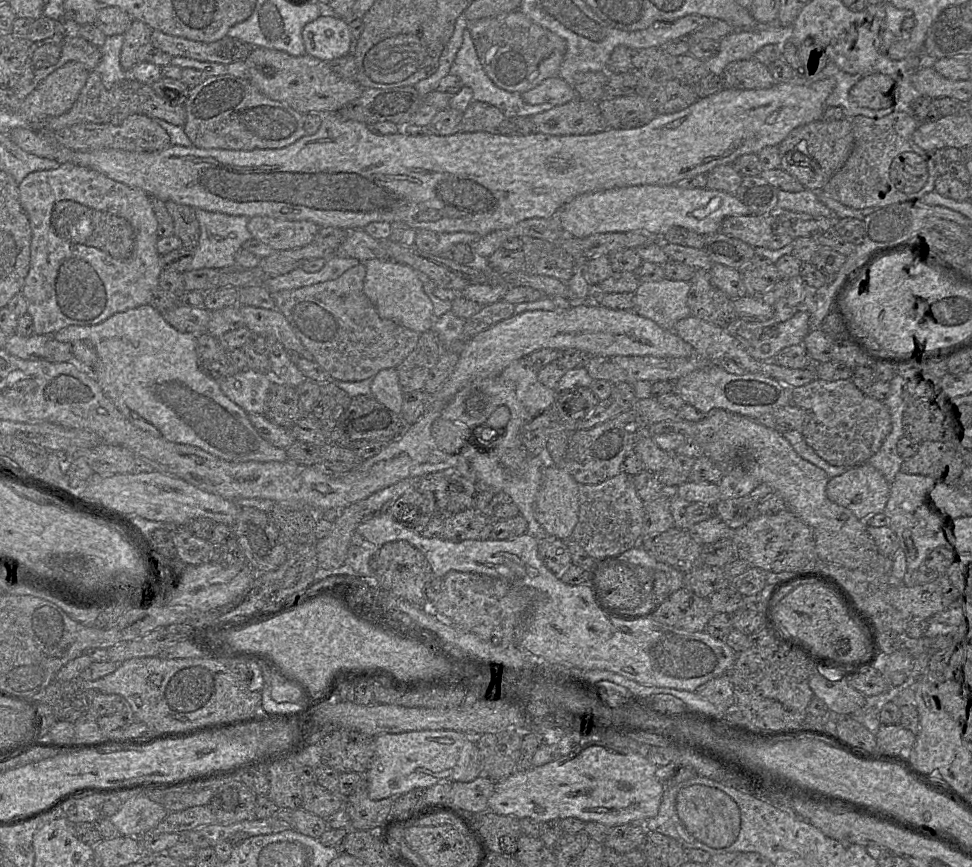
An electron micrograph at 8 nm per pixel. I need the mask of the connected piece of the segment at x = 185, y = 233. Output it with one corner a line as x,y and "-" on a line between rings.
172,201
165,202
174,221
174,236
182,242
182,248
194,251
200,237
200,225
194,208

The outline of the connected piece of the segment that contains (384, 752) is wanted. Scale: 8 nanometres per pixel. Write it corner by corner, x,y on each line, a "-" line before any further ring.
454,730
385,733
374,737
375,753
364,777
372,800
395,798
414,789
447,782
471,782
483,775
474,736

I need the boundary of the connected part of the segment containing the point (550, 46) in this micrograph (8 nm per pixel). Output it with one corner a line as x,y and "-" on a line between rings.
519,9
505,15
469,22
469,30
484,71
499,88
522,94
547,78
558,77
566,42
531,21

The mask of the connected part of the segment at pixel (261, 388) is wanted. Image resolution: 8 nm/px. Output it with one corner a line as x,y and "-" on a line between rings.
251,369
218,381
223,394
248,414
264,415
269,389
274,379
269,373

